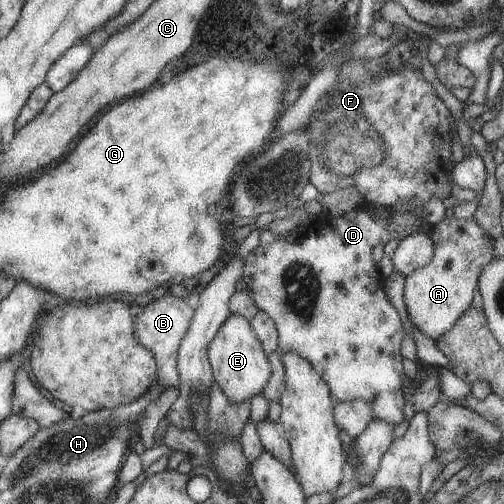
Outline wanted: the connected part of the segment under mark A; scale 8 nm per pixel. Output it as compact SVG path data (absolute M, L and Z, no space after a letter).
M446 216L432 226L430 238L434 244L434 258L406 276L404 302L411 322L428 339L436 340L455 327L460 316L467 312L478 291L478 279L483 269L495 256L494 242L473 217L458 220Z

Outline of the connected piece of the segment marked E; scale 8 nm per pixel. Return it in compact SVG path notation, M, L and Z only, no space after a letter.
M231 314L222 324L216 337L209 343L208 357L213 369L213 381L230 398L231 404L249 400L263 392L268 378L271 378L272 368L263 350L263 342L259 340L247 318L241 315Z

